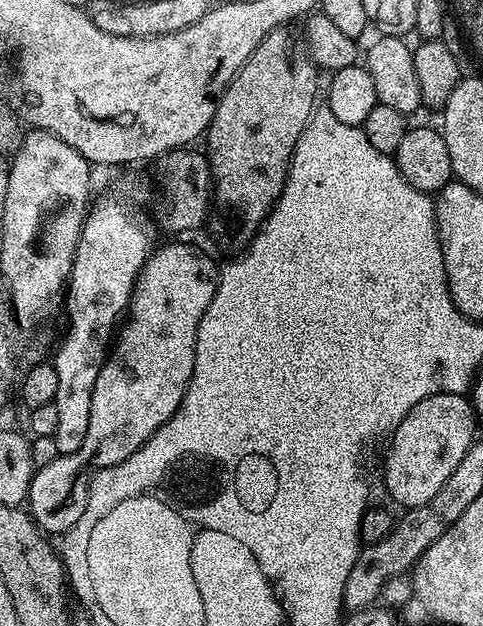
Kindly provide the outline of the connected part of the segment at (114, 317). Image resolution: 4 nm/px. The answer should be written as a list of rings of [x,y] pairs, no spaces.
[[[141,178],[123,181],[119,189],[113,190],[112,193],[103,193],[100,197],[98,194],[90,206],[87,218],[83,220],[83,230],[77,243],[71,275],[65,286],[67,326],[63,329],[63,342],[53,358],[57,371],[57,431],[54,437],[60,454],[76,453],[81,443],[85,443],[85,431],[89,428],[89,399],[93,399],[93,383],[97,383],[97,375],[107,362],[121,315],[126,314],[131,303],[131,292],[135,290],[139,272],[143,270],[143,264],[156,248],[155,229],[147,222],[146,215],[139,210],[139,205],[145,204],[150,197],[151,189]]]

